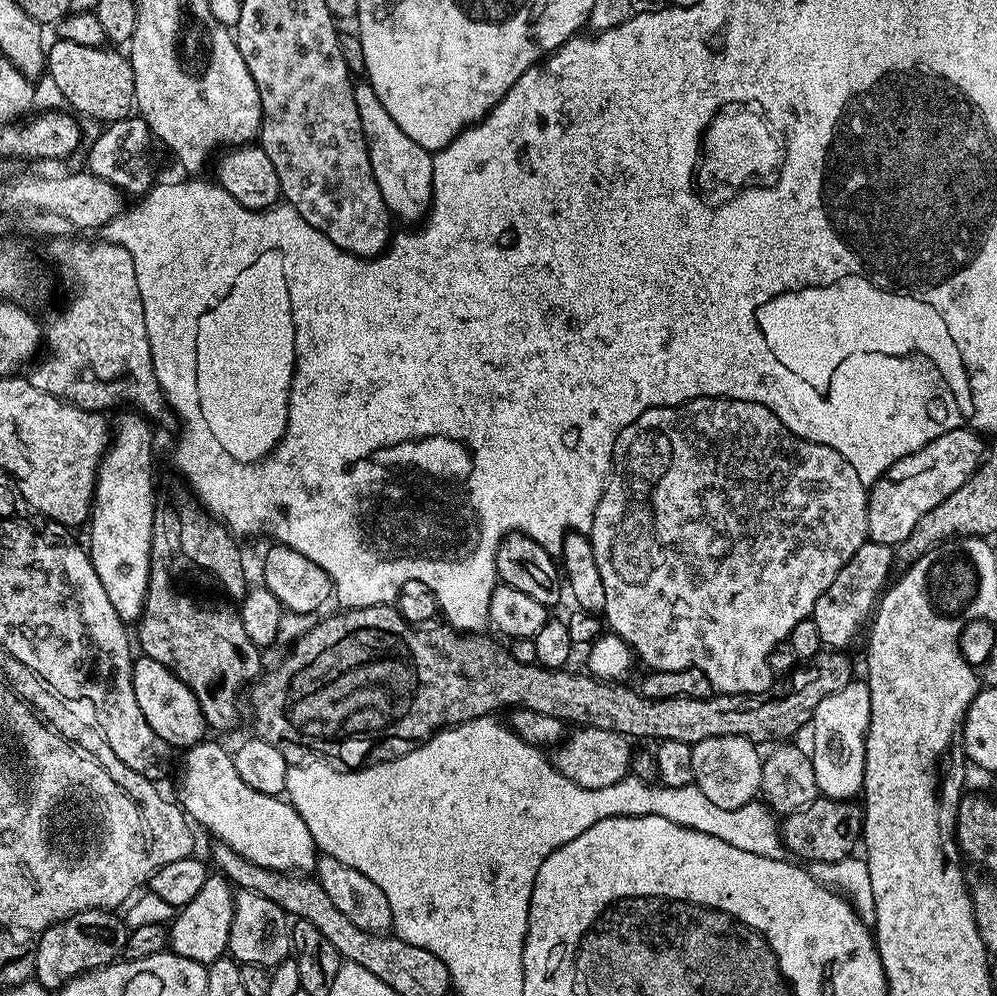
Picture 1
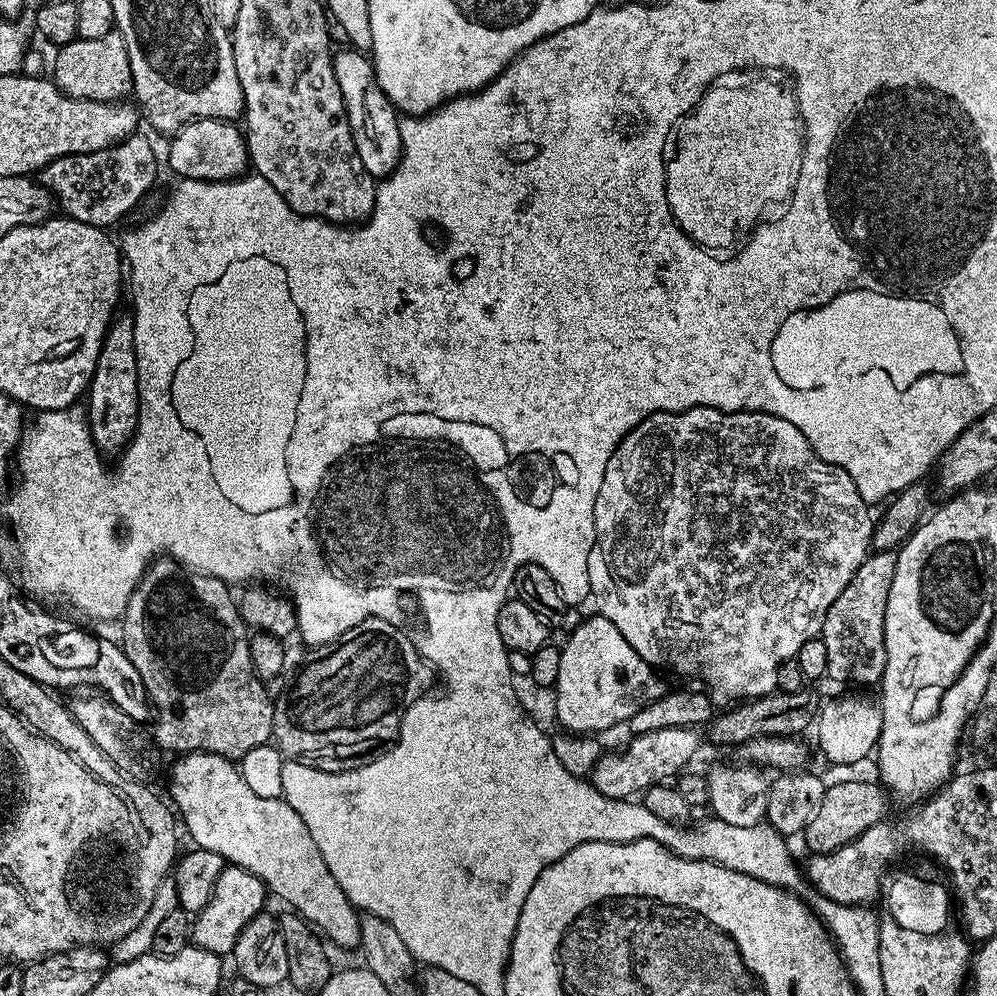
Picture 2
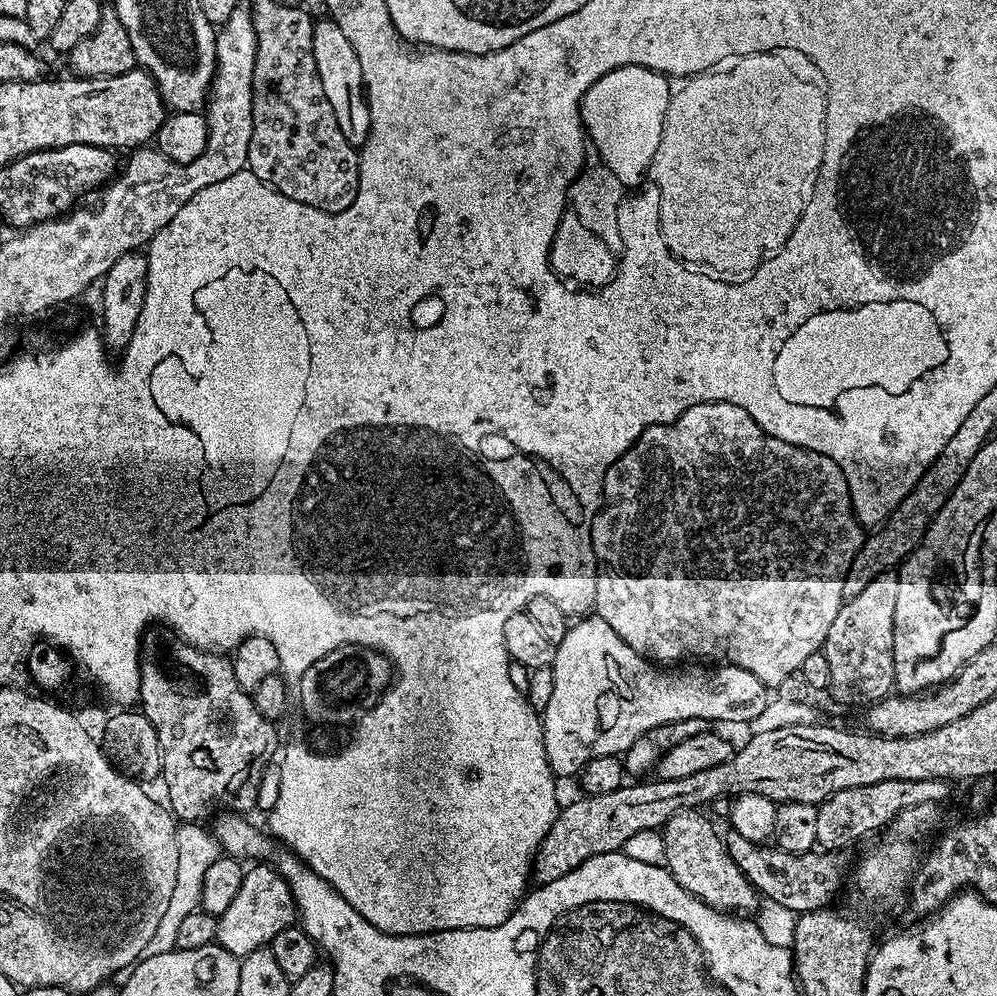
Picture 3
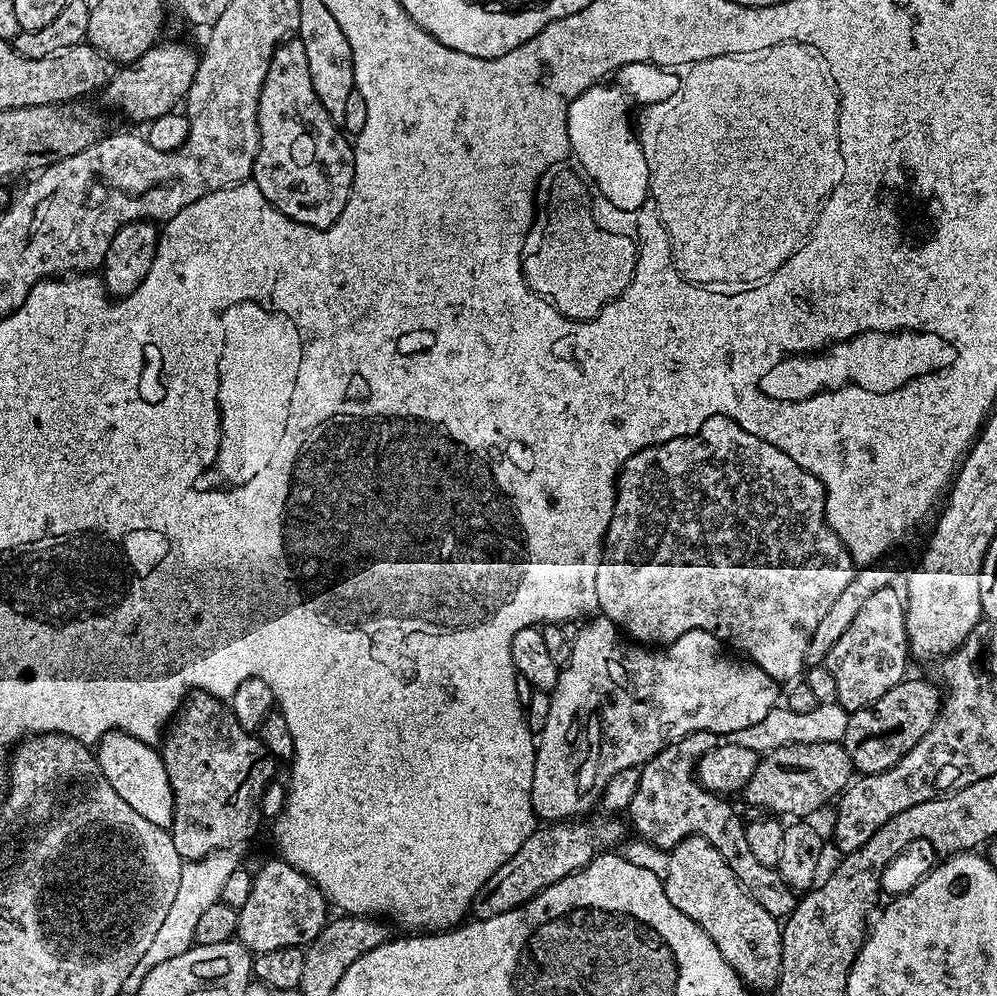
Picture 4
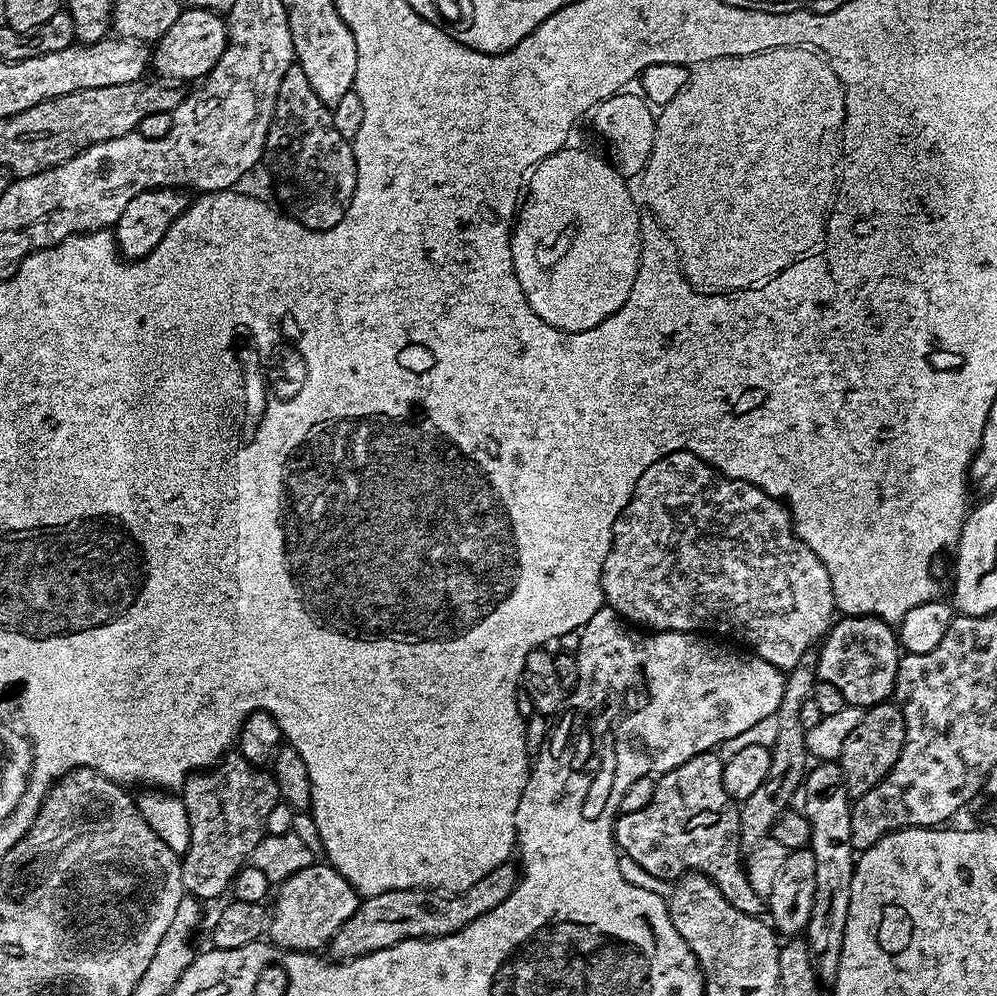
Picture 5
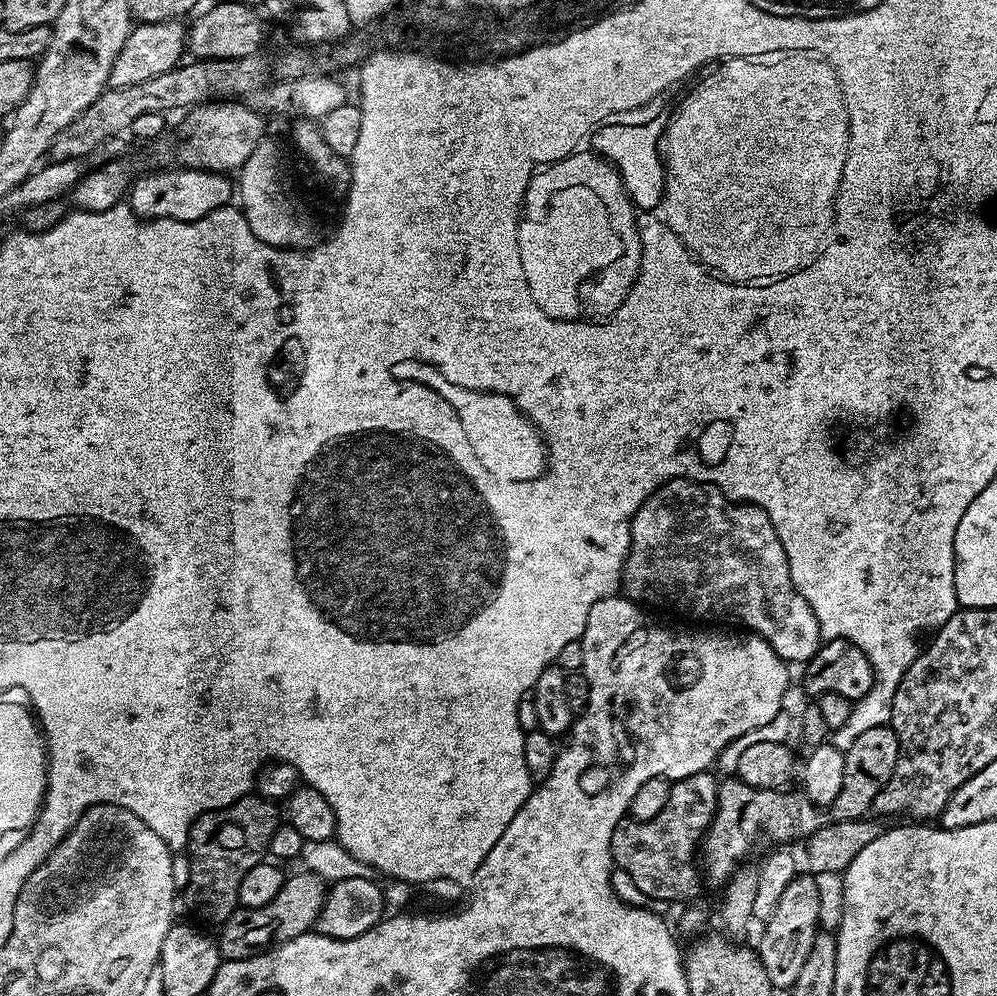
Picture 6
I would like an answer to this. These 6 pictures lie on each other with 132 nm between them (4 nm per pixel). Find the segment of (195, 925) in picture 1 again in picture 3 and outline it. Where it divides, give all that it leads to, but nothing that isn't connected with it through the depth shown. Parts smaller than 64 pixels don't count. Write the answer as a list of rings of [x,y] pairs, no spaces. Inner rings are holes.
[[[256,862],[251,867],[244,873],[238,894],[234,894],[230,906],[216,922],[215,943],[237,958],[249,956],[259,948],[269,947],[274,934],[282,934],[284,928],[293,927],[298,920],[296,900],[280,873],[268,862]]]

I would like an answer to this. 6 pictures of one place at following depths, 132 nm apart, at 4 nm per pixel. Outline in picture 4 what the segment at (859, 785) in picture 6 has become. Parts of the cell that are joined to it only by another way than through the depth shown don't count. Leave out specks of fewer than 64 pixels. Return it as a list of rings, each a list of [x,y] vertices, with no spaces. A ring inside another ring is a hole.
[[[905,678],[894,690],[886,690],[878,702],[848,717],[843,746],[850,754],[850,762],[857,773],[873,776],[894,767],[913,746],[934,726],[940,717],[942,692],[928,680]]]

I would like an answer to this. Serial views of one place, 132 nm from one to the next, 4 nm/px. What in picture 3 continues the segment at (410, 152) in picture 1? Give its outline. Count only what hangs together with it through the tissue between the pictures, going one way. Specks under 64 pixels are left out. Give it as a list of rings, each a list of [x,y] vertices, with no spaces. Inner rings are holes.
[[[320,18],[314,23],[314,66],[318,66],[318,78],[322,78],[322,90],[326,90],[326,98],[334,110],[334,118],[338,118],[338,130],[346,134],[346,142],[362,146],[366,142],[372,121],[368,109],[366,85],[362,78],[362,62],[358,54],[354,54],[354,46],[347,40],[342,26],[338,26],[338,22],[334,22],[331,18]]]

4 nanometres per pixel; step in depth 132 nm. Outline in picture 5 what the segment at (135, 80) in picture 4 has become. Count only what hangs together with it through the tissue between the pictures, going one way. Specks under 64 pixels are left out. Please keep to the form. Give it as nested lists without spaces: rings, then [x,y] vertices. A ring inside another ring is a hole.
[[[185,7],[181,11],[178,22],[174,22],[174,26],[170,26],[170,30],[166,30],[166,34],[162,34],[160,39],[155,41],[154,49],[150,54],[150,64],[154,72],[156,68],[155,75],[157,77],[167,78],[172,82],[184,82],[180,80],[196,80],[192,82],[200,82],[210,74],[210,70],[214,70],[218,58],[222,58],[222,50],[226,50],[227,45],[228,26],[225,17],[221,13],[211,12],[205,8]]]

